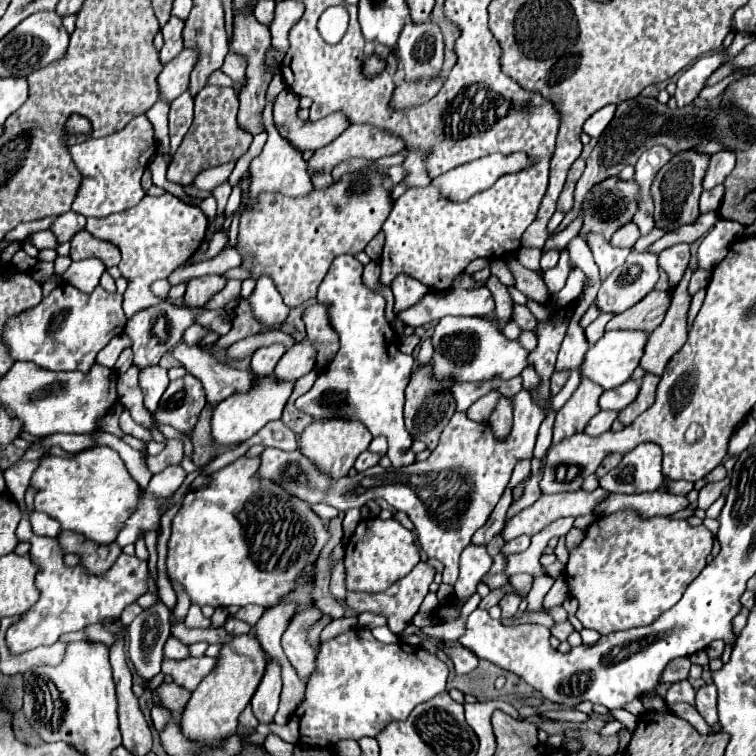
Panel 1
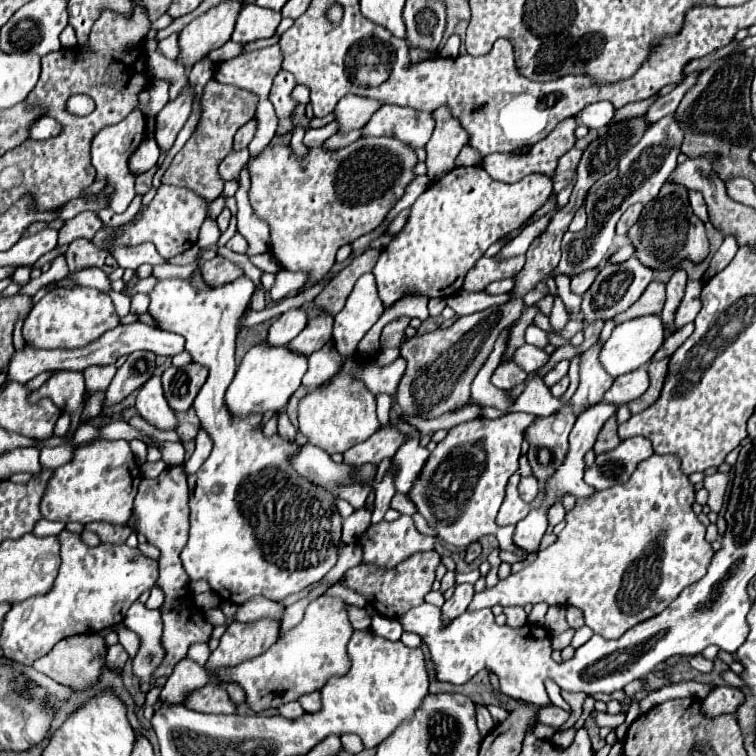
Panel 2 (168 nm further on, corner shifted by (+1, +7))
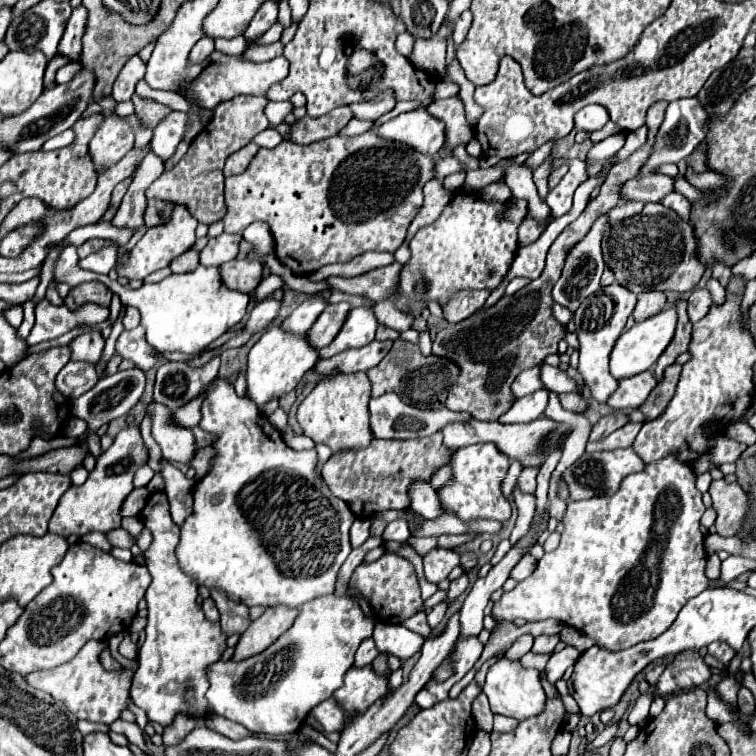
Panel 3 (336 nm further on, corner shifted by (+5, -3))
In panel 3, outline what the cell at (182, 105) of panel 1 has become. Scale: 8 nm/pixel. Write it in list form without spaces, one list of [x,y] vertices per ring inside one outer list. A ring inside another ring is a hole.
[[[111,241],[111,245],[105,245],[105,247],[101,247],[99,251],[91,253],[89,257],[81,259],[79,265],[81,265],[83,269],[93,271],[93,273],[103,273],[103,275],[107,275],[107,273],[115,267],[117,251],[119,251],[119,245],[117,245],[115,241]]]

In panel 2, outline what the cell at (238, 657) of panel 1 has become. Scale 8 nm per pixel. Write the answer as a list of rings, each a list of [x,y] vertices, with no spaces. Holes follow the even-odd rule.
[[[259,619],[255,623],[231,623],[225,635],[221,637],[221,645],[215,649],[215,657],[207,661],[207,667],[205,667],[207,673],[211,675],[211,671],[217,667],[233,667],[265,653],[279,639],[279,627],[281,627],[281,621],[275,621],[275,619]]]

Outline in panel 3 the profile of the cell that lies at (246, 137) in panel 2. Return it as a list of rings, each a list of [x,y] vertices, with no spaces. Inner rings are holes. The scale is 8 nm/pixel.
[[[241,147],[239,151],[231,153],[227,163],[225,163],[225,175],[233,175],[233,173],[243,171],[243,167],[247,167],[247,163],[253,159],[257,149],[259,147]]]

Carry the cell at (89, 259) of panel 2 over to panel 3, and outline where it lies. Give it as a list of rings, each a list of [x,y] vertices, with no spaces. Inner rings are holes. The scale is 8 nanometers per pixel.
[[[89,281],[89,283],[81,283],[77,287],[73,287],[69,291],[69,295],[65,297],[65,305],[69,309],[79,307],[81,303],[99,303],[99,305],[109,305],[111,303],[111,289],[101,283],[101,281]]]

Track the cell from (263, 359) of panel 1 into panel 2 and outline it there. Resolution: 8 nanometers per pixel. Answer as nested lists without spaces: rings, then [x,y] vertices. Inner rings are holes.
[[[303,307],[289,309],[287,313],[283,313],[273,321],[267,343],[275,347],[287,345],[293,337],[297,337],[305,329],[305,325],[307,325],[307,311]]]

